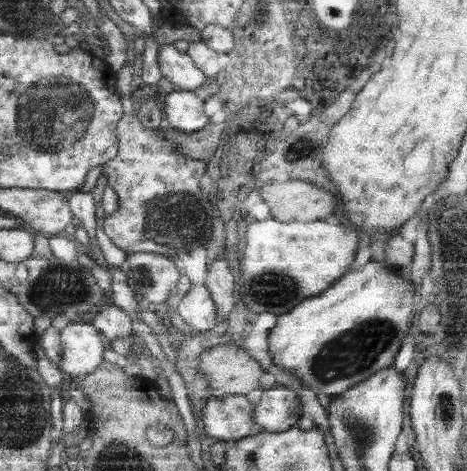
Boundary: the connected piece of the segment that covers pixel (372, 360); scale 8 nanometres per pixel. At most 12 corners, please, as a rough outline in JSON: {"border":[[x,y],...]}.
{"border":[[370,260],[278,316],[274,365],[332,396],[392,365],[416,289]]}

